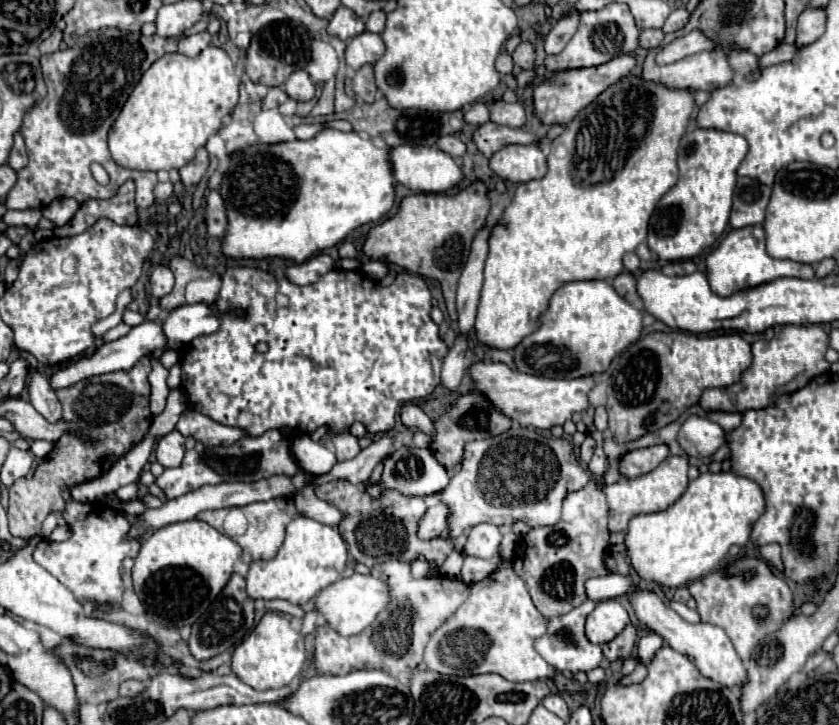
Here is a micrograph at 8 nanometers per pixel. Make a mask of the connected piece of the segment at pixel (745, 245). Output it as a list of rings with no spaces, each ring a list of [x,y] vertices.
[[[762,225],[732,229],[728,235],[718,243],[718,247],[706,257],[708,267],[708,279],[712,289],[718,295],[732,295],[734,291],[756,287],[768,281],[774,281],[778,277],[802,277],[802,279],[814,279],[814,269],[810,265],[798,265],[792,261],[780,261],[766,253],[766,237]]]

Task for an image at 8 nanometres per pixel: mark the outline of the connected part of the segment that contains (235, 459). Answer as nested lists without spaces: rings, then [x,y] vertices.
[[[276,429],[266,431],[258,437],[244,437],[230,447],[208,447],[204,443],[196,443],[194,449],[186,451],[180,467],[164,469],[164,473],[156,479],[156,485],[162,487],[168,499],[176,499],[186,495],[192,489],[202,485],[220,485],[220,483],[252,483],[262,477],[272,475],[296,475],[298,465],[290,451],[290,441]]]

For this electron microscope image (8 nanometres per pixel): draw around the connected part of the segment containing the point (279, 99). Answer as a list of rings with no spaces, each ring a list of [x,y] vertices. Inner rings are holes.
[[[270,87],[268,95],[262,99],[262,109],[274,109],[280,103],[284,103],[286,99],[288,99],[288,95],[280,87]]]

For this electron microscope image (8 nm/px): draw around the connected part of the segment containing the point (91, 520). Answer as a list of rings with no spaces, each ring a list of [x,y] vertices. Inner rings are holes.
[[[70,487],[62,489],[62,497],[66,501],[66,523],[70,527],[70,537],[66,541],[40,541],[32,553],[34,561],[50,571],[62,585],[66,585],[80,603],[92,603],[104,613],[112,609],[112,605],[122,603],[124,585],[120,577],[120,567],[126,557],[136,557],[140,549],[140,539],[130,539],[132,521],[116,513],[102,503],[78,503],[70,497]]]

